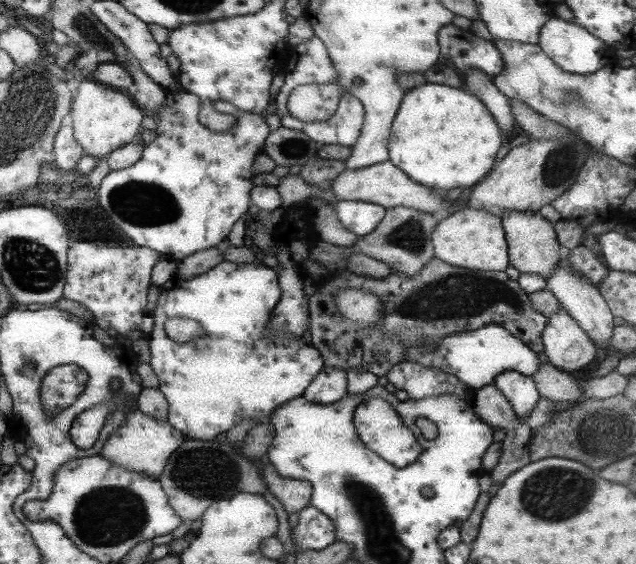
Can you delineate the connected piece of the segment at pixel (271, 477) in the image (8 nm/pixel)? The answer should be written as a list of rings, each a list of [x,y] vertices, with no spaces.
[[[270,463],[262,470],[262,478],[269,493],[281,504],[287,514],[298,513],[309,504],[313,492],[309,482],[296,478],[282,478],[277,473],[276,467]]]

